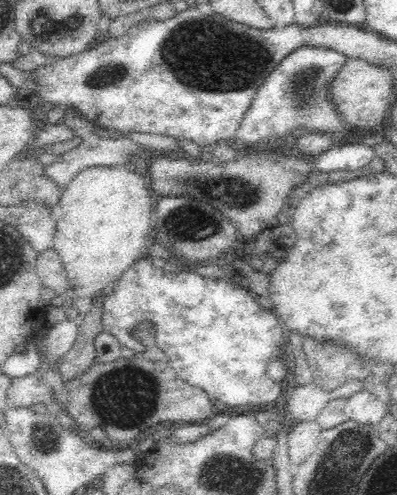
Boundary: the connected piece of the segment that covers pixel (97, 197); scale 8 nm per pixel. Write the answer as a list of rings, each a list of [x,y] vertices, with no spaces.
[[[126,165],[86,168],[65,185],[56,211],[53,248],[64,262],[64,270],[70,280],[68,299],[76,301],[78,298],[92,297],[94,301],[98,296],[102,296],[102,293],[106,293],[136,260],[145,256],[142,253],[148,251],[146,241],[154,224],[152,213],[155,205],[156,199],[150,189],[150,179]]]

